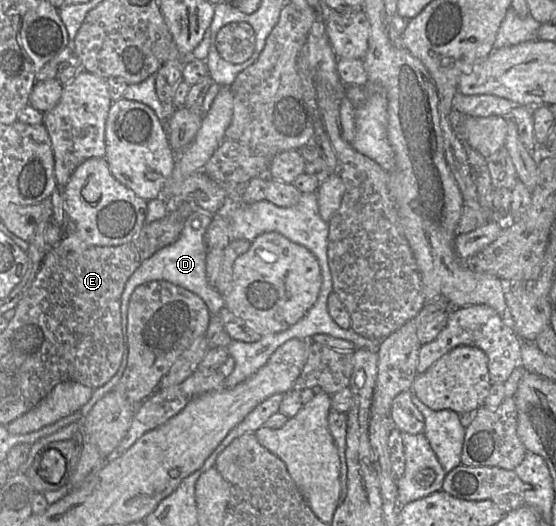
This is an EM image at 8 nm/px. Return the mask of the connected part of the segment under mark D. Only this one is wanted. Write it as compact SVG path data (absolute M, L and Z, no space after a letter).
M194 211L188 216L185 221L183 230L179 238L175 242L159 249L148 259L144 260L127 280L121 296L121 325L124 341L124 353L122 362L116 374L104 385L94 389L89 401L79 410L81 411L83 417L91 410L91 408L99 399L101 399L106 393L114 389L126 369L129 355L128 305L131 294L137 286L150 281L165 280L175 285L182 286L197 294L204 300L211 314L217 314L220 309L225 306L224 296L218 292L215 286L209 284L206 276L207 246L204 237L213 214L199 213L199 215L197 216L199 220L198 221L194 220L194 217L197 215L197 213L198 211Z

